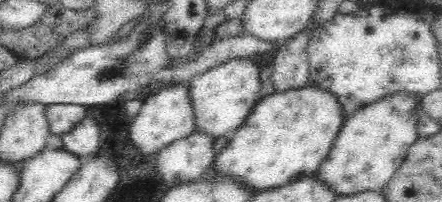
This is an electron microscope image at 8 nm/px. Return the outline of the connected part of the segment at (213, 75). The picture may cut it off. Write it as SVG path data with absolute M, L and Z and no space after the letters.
M250 56L231 57L224 63L219 63L186 83L190 88L196 127L215 139L225 136L228 131L238 129L250 115L256 105L257 93L260 91L260 63Z

